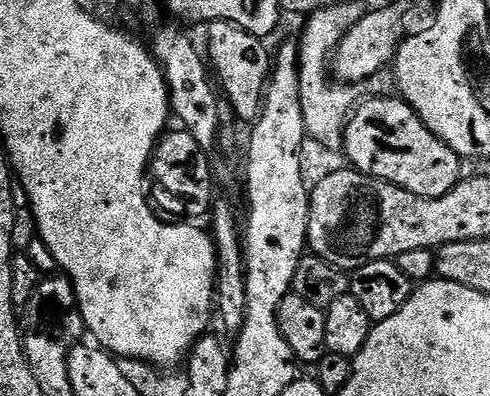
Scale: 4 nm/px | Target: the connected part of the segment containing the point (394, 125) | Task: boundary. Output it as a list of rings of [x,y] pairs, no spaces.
[[[374,97],[353,110],[352,116],[346,123],[344,138],[344,154],[353,168],[364,175],[375,177],[381,181],[392,183],[404,191],[412,191],[412,195],[421,197],[443,197],[457,187],[463,176],[463,158],[443,143],[434,132],[426,126],[414,113],[414,108],[405,101],[394,97]]]

